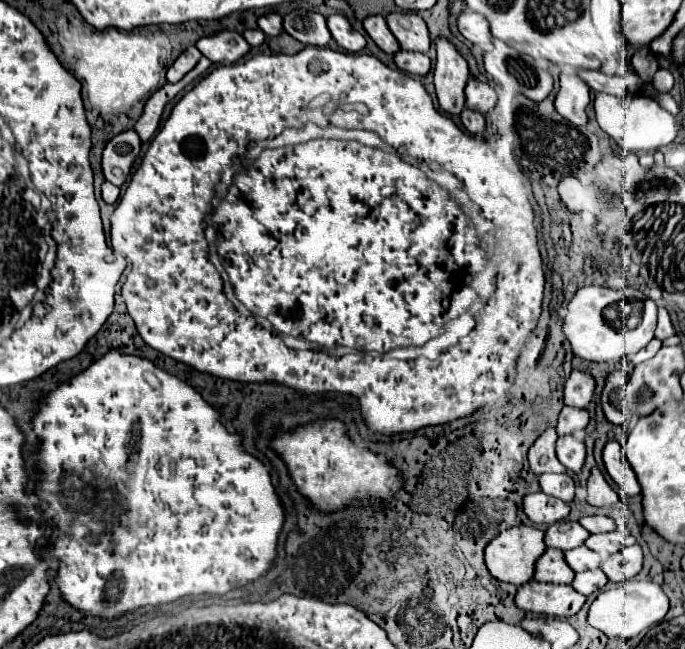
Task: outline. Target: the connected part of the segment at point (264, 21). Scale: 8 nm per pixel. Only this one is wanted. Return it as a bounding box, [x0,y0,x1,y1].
[258,14,282,36]

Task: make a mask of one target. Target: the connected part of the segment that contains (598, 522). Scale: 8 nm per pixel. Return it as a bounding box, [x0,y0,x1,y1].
[578,516,616,534]

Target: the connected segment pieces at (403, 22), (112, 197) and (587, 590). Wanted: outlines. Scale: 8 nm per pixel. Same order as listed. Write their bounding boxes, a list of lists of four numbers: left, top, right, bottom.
[[386,12,430,52],[102,182,120,204],[572,570,608,596]]

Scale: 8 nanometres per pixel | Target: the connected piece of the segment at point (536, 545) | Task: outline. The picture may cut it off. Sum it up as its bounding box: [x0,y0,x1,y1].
[486,526,546,586]

